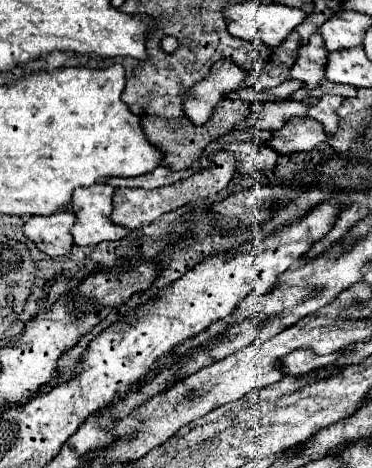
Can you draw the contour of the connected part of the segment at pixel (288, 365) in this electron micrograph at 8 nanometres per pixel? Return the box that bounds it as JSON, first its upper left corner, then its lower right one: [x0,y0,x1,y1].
[279,348,345,376]

